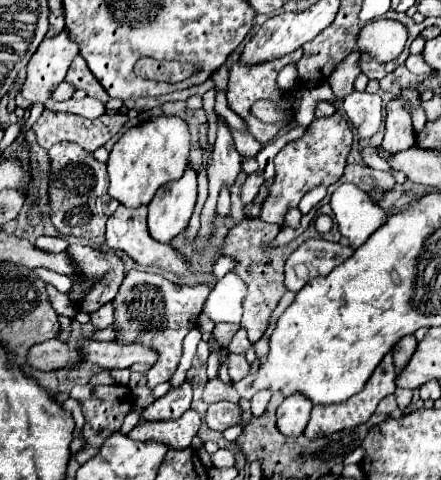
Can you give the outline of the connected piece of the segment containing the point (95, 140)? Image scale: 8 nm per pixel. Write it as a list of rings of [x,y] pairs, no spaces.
[[[45,110],[39,116],[39,120],[33,124],[33,130],[43,148],[51,148],[61,140],[69,140],[69,142],[77,142],[83,150],[93,152],[101,148],[109,138],[113,138],[123,128],[125,122],[127,116],[121,112],[117,114],[105,112],[103,116],[89,120],[69,112]]]

